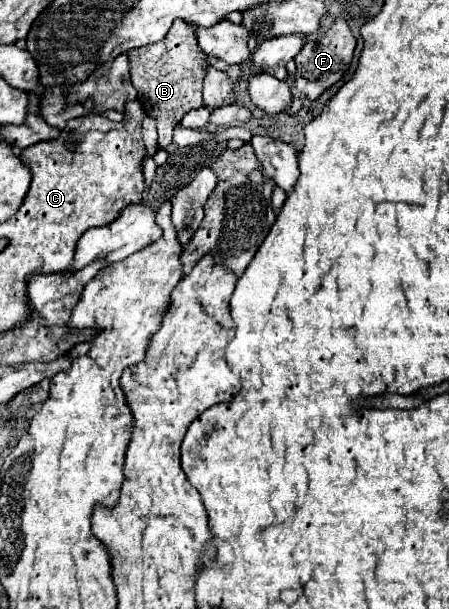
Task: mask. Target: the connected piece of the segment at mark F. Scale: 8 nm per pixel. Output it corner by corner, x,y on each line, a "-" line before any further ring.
336,19
324,35
308,37
306,45
302,47
302,53
298,53
298,57
294,59
298,91
308,95
308,99
312,99
312,101
318,99
326,89
330,89
334,83
338,83
344,77
344,73
348,71
348,67
352,63
354,49
356,49
356,37
352,35
352,31
344,19

